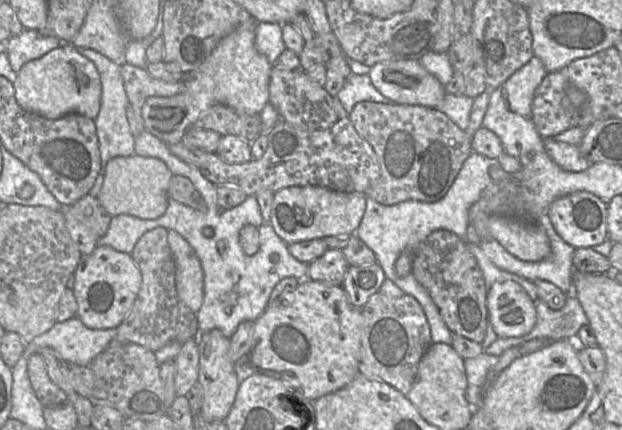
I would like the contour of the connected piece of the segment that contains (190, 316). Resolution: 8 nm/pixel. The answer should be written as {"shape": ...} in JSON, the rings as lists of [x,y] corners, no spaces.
{"shape":[[[157,227],[147,231],[135,244],[131,256],[141,272],[142,282],[129,313],[117,327],[116,341],[140,344],[153,352],[173,341],[197,341],[197,314],[179,299],[176,291],[176,268],[168,243],[168,230]]]}

